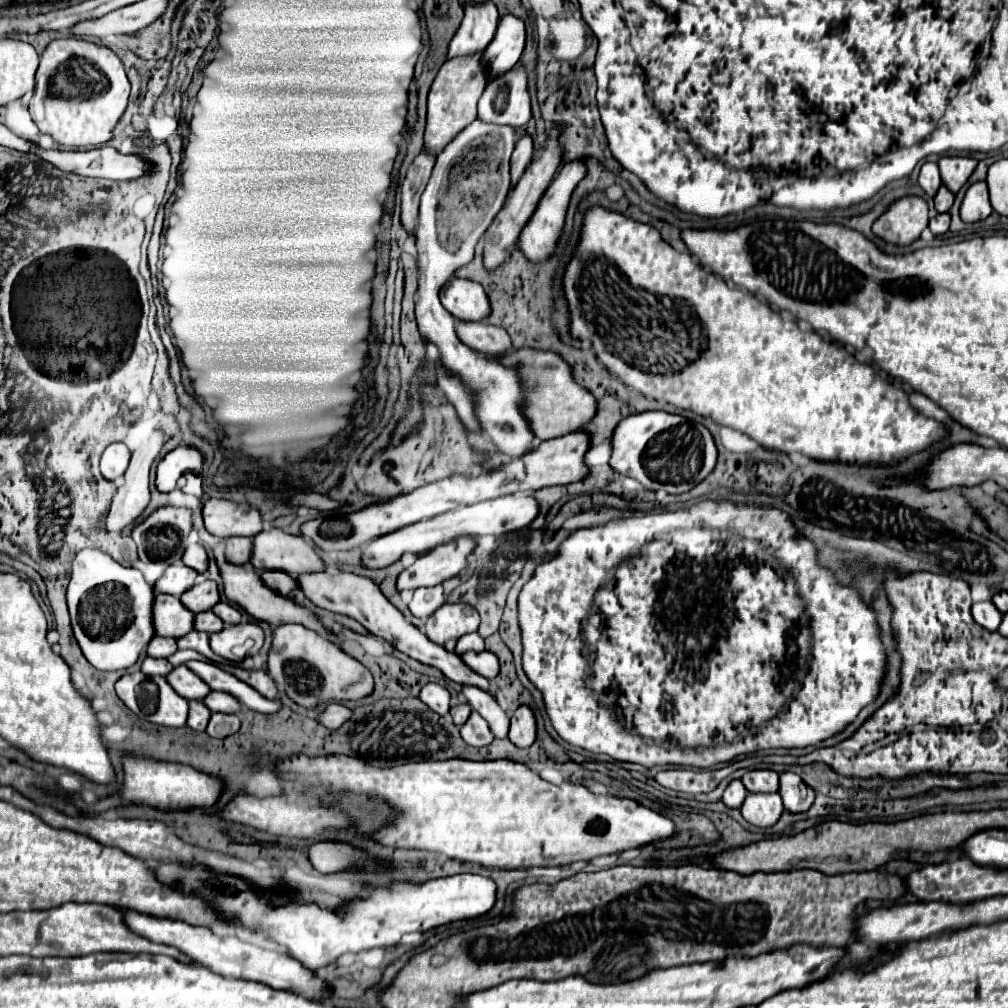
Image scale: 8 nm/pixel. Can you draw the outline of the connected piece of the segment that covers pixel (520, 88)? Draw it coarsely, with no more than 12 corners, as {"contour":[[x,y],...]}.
{"contour":[[527,75],[487,83],[479,119],[523,127],[531,119]]}

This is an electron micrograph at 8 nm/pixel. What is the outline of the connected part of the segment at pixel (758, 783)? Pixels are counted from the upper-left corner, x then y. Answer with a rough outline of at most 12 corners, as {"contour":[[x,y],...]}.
{"contour":[[753,769],[743,775],[749,793],[775,793],[779,773]]}

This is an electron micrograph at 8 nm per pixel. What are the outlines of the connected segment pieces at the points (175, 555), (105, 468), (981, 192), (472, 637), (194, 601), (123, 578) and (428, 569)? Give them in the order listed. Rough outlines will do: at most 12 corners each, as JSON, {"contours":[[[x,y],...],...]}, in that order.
{"contours":[[[161,507],[133,529],[141,561],[179,563],[191,509]],[[113,443],[101,457],[105,479],[117,479],[129,465],[125,443]],[[973,183],[961,203],[961,219],[975,223],[993,213],[987,183]],[[467,633],[457,641],[455,653],[483,651],[479,633]],[[201,581],[181,597],[193,613],[219,603],[215,581]],[[73,559],[67,605],[85,659],[131,667],[155,637],[139,569]],[[461,537],[417,557],[397,589],[433,587],[465,569],[473,539]]]}

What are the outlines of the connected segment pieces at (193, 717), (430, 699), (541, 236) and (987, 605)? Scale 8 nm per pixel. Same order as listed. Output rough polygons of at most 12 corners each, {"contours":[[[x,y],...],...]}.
{"contours":[[[189,701],[187,725],[207,729],[211,711],[203,701]],[[427,683],[419,699],[435,713],[449,711],[449,691]],[[575,159],[541,195],[517,249],[529,263],[555,255],[585,163]],[[991,601],[975,603],[973,619],[989,631],[1001,623]]]}

